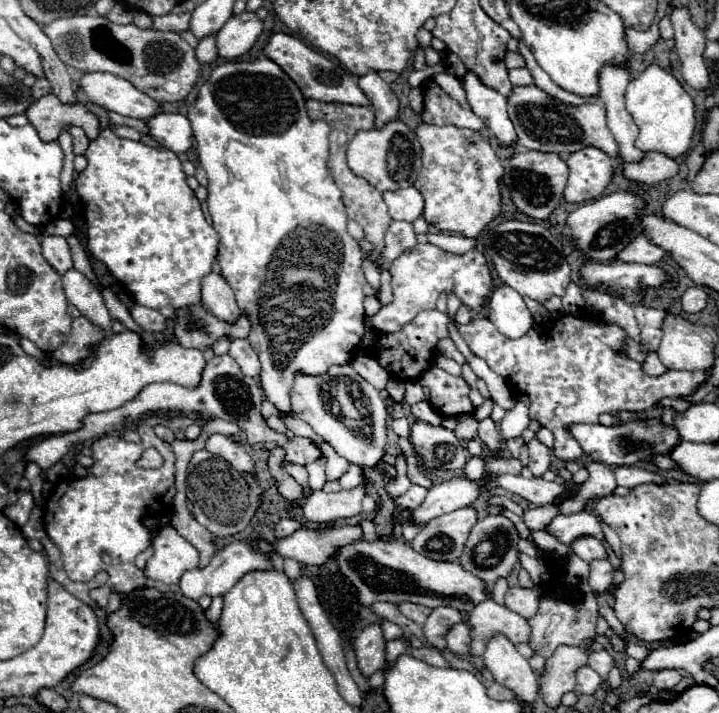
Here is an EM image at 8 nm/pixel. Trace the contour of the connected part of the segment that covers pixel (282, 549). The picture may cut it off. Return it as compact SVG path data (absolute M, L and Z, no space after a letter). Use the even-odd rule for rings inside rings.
M342 526L334 530L296 530L292 536L276 542L276 552L284 558L294 558L306 566L324 564L340 544L350 544L362 536L360 526Z

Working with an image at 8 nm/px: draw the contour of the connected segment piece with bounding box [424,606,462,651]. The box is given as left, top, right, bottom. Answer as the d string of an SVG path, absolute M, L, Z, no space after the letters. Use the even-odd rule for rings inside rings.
M440 606L440 608L434 608L432 614L428 616L426 624L424 624L424 636L426 640L438 648L438 650L446 650L446 632L452 624L456 622L462 622L462 614L456 610L456 608L448 608L448 606Z

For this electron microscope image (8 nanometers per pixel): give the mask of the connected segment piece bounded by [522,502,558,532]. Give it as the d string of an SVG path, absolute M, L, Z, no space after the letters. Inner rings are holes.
M552 502L552 504L546 504L546 506L538 506L538 508L532 508L532 510L524 510L524 524L530 532L538 530L538 528L544 528L554 516L558 514L558 506Z

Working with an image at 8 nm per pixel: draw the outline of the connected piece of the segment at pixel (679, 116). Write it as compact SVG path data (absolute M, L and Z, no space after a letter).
M648 66L638 78L628 84L626 110L640 128L636 148L642 152L662 152L670 158L676 158L690 150L690 140L696 128L694 102L680 86L680 82L660 66Z

